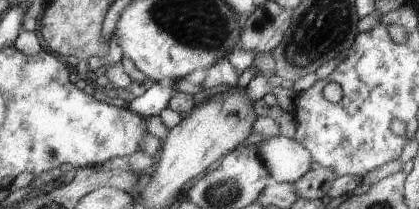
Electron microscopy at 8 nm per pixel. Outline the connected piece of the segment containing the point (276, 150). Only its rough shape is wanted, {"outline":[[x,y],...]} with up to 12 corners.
{"outline":[[279,135],[257,146],[274,182],[314,166],[309,148]]}

